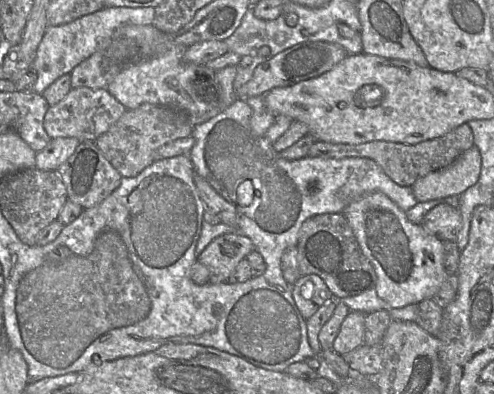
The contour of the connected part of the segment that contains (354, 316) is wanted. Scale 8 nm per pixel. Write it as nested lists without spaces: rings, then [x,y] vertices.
[[[361,311],[349,312],[333,342],[337,353],[344,355],[365,343],[365,317],[366,313]]]

